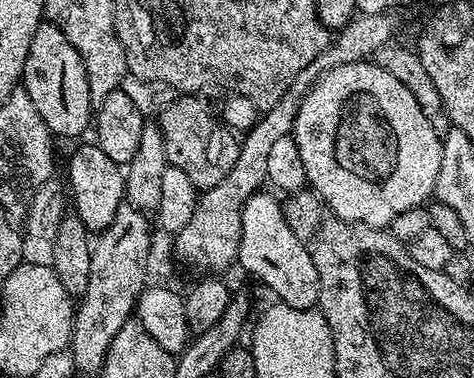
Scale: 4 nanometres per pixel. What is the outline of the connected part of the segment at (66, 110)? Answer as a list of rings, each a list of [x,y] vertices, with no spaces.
[[[42,20],[39,28],[35,28],[31,48],[27,48],[21,82],[39,116],[43,116],[43,124],[47,124],[49,131],[58,139],[77,138],[88,126],[90,129],[95,118],[95,103],[87,84],[87,68],[83,68],[83,60],[79,52],[75,52],[71,40],[67,40],[53,22]]]

